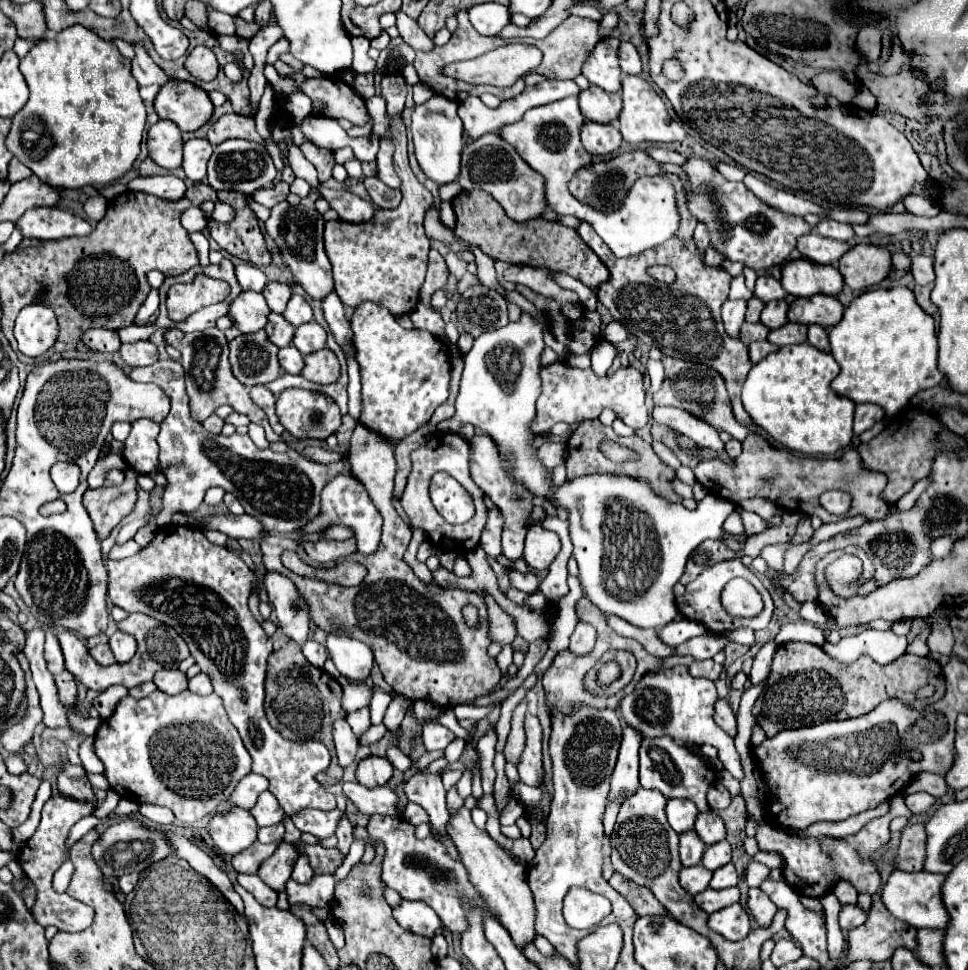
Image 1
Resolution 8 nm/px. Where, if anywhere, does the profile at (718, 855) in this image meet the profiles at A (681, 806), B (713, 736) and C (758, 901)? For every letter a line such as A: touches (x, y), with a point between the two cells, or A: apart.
A: apart
B: apart
C: apart

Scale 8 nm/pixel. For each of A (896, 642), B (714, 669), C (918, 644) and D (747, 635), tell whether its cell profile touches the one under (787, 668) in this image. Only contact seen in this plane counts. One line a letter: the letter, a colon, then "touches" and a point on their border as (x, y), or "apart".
A: touches (858, 658)
B: apart
C: touches (916, 654)
D: apart

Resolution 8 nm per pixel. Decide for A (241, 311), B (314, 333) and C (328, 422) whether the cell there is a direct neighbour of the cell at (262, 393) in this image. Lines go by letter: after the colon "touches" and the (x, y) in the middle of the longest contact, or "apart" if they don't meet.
A: apart
B: apart
C: touches (277, 415)

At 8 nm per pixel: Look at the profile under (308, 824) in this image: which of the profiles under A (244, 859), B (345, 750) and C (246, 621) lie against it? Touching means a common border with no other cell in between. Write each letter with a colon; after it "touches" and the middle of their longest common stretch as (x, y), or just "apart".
A: apart
B: apart
C: touches (313, 808)

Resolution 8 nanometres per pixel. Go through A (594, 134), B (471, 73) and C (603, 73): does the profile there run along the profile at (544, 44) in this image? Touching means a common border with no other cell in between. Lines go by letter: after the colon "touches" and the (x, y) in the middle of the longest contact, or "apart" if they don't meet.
A: apart
B: touches (538, 49)
C: touches (589, 55)

